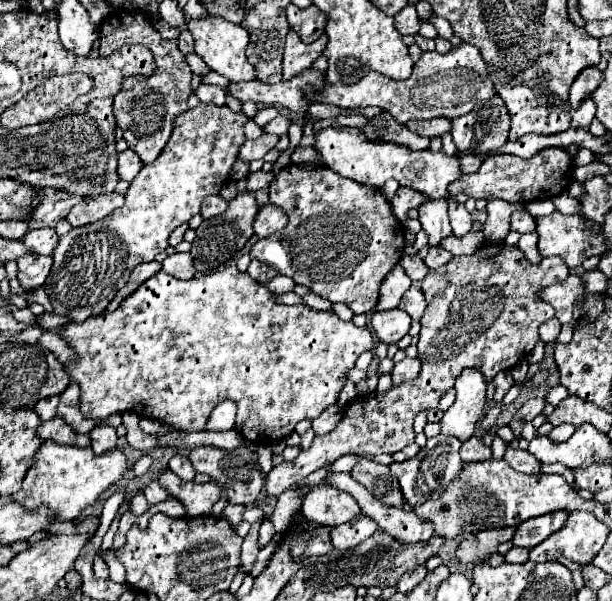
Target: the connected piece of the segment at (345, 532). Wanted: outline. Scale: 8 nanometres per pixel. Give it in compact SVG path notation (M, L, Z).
M361 516L353 522L335 526L331 530L331 544L337 550L347 550L347 548L353 548L353 546L361 544L363 540L367 540L375 530L377 530L377 522L367 516Z

